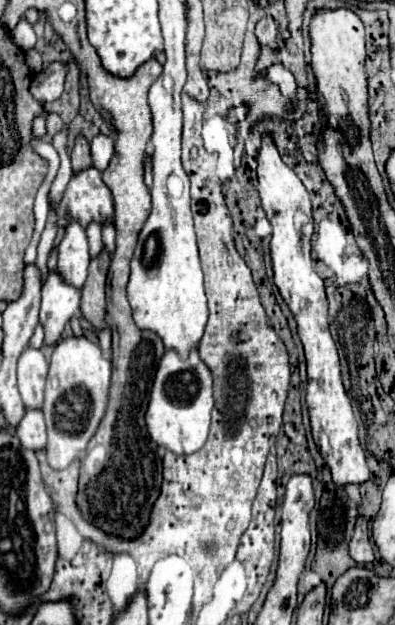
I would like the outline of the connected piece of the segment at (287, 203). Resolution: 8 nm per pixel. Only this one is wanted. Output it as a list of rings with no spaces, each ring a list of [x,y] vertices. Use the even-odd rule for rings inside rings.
[[[264,135],[262,149],[258,155],[258,193],[262,199],[262,209],[266,211],[266,217],[272,223],[270,255],[272,255],[272,265],[274,265],[274,283],[298,323],[298,337],[306,353],[306,365],[308,365],[306,405],[308,405],[310,417],[316,419],[320,423],[320,429],[328,435],[330,445],[332,445],[332,457],[338,465],[338,469],[330,469],[332,481],[338,487],[346,487],[352,483],[360,485],[368,481],[370,471],[366,465],[364,449],[360,447],[360,441],[358,441],[358,423],[354,419],[350,399],[346,397],[346,391],[342,387],[336,342],[328,329],[328,301],[326,301],[324,281],[320,275],[316,275],[312,257],[310,257],[312,229],[296,229],[296,223],[294,223],[294,217],[298,211],[310,215],[310,209],[312,209],[310,195],[304,189],[302,181],[296,177],[296,173],[284,165],[284,161],[280,159],[268,135]]]

